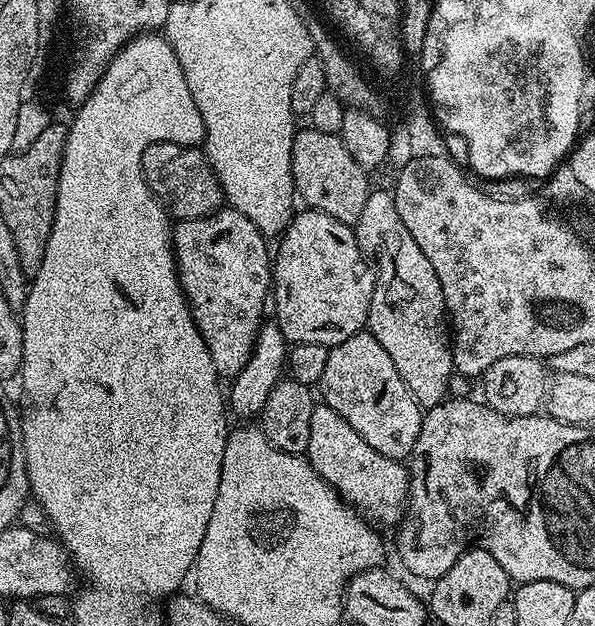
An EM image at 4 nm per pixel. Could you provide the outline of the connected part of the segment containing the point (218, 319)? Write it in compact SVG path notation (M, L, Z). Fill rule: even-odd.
M231 206L221 207L209 217L179 221L172 229L180 288L221 377L235 378L250 362L260 326L265 323L264 304L266 308L272 286L268 244L258 226Z

